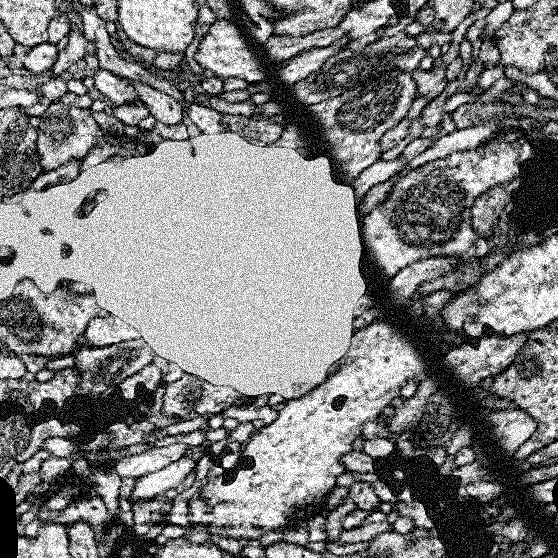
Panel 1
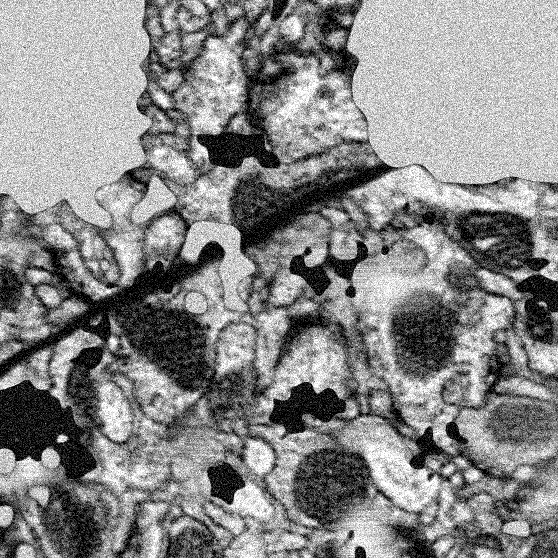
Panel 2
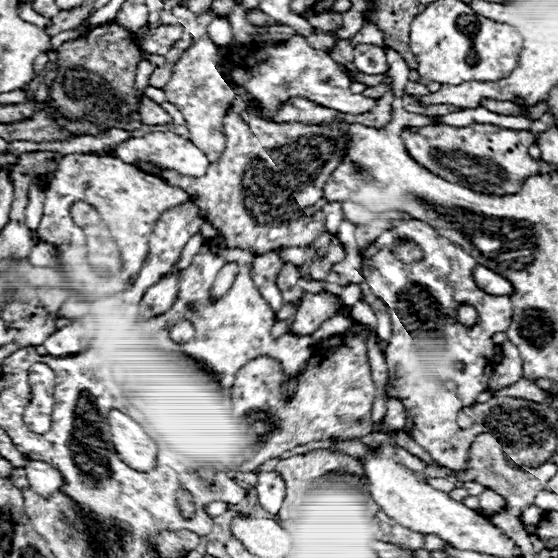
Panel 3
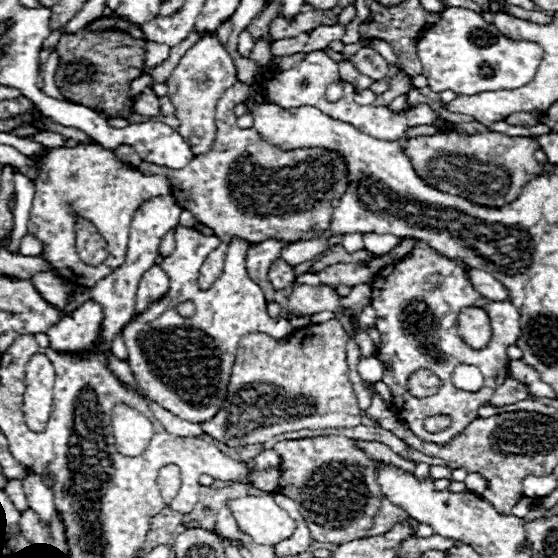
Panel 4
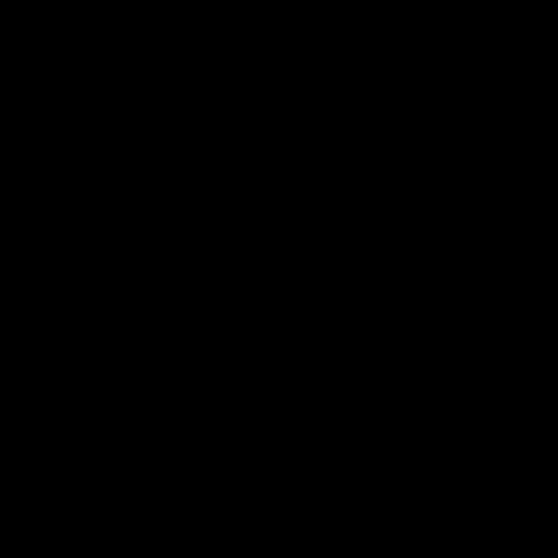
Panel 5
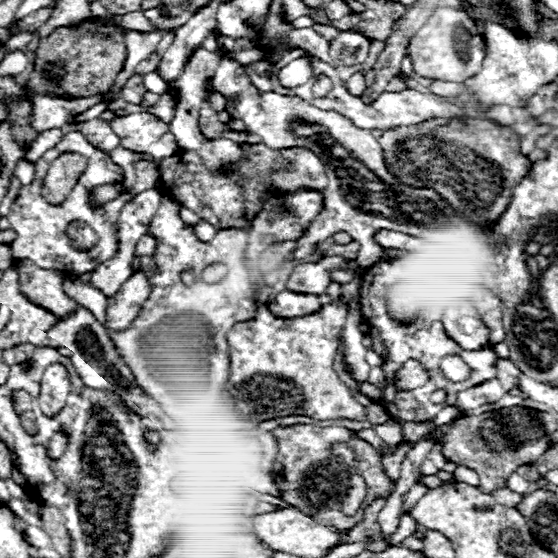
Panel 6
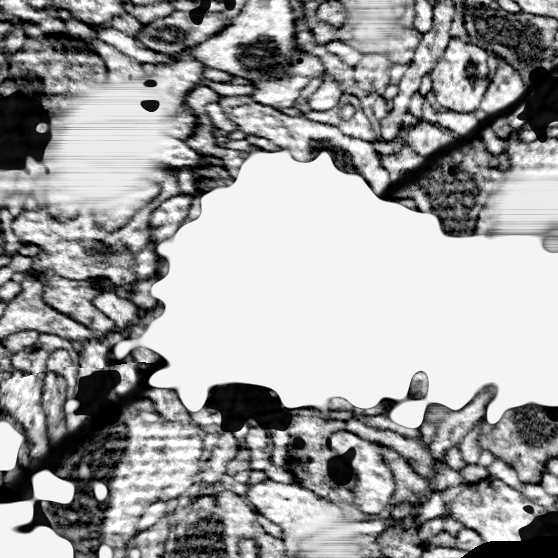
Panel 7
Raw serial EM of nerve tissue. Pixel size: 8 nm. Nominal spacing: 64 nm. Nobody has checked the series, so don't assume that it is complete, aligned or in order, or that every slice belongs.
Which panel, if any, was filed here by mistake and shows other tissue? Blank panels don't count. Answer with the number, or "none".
1

